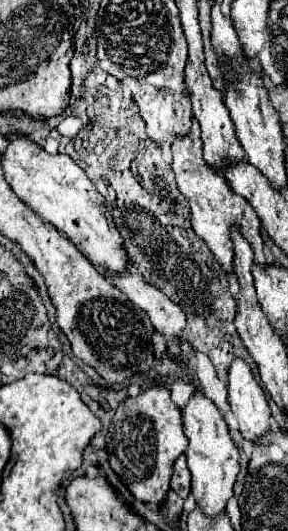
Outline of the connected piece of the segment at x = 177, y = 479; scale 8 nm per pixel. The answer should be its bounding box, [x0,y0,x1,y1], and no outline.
[170,454,190,498]

